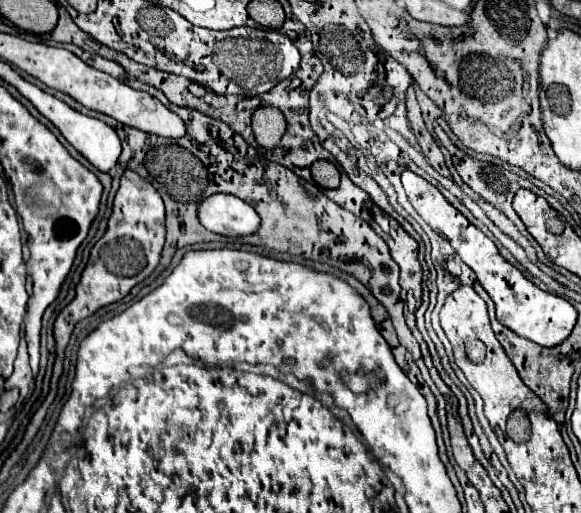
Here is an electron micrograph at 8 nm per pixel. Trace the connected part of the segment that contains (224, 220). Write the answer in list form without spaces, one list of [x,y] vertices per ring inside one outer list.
[[[215,193],[199,203],[197,217],[201,225],[219,235],[249,235],[259,229],[255,209],[229,193]]]

